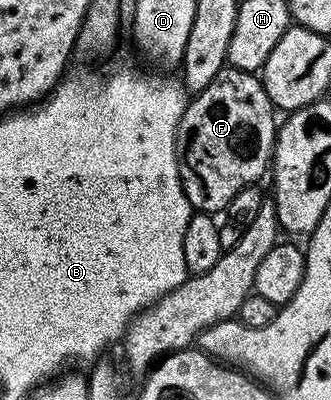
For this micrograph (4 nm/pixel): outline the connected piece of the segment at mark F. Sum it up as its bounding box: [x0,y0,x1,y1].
[177,66,278,213]

